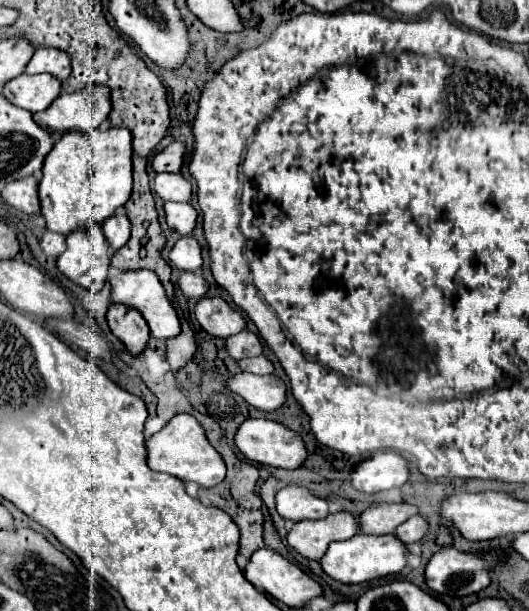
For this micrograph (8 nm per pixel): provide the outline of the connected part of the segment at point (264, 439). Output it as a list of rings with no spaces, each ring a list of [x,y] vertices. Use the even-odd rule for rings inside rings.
[[[248,419],[240,425],[236,433],[236,447],[250,459],[260,465],[268,467],[282,467],[282,469],[298,469],[304,465],[308,457],[306,443],[300,433],[292,431],[290,427],[272,421],[272,419]]]

